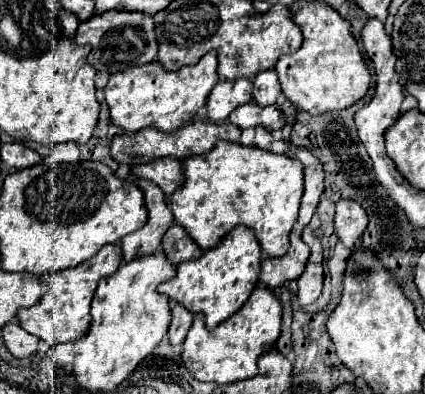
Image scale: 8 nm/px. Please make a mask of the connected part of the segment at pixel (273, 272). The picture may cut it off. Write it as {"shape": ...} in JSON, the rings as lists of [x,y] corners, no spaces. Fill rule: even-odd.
{"shape":[[[291,232],[289,242],[291,242],[291,246],[285,256],[281,256],[281,258],[267,256],[261,262],[261,284],[277,288],[283,282],[295,280],[303,274],[305,262],[309,258],[309,248],[305,246],[301,234],[295,234],[295,232]]]}

